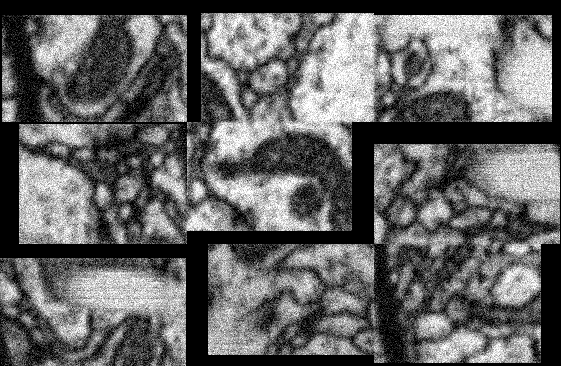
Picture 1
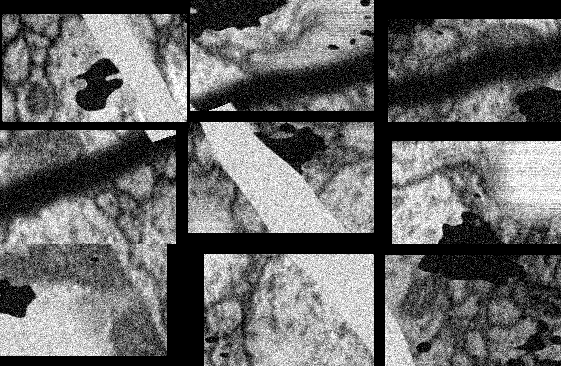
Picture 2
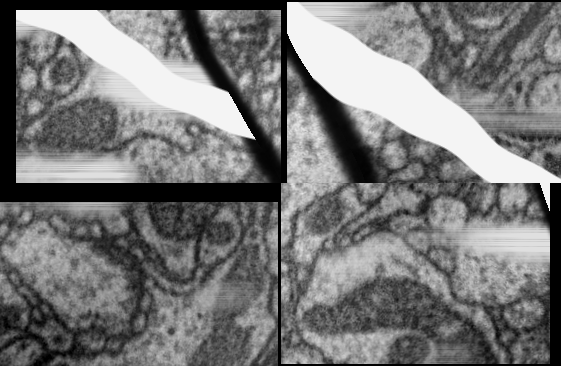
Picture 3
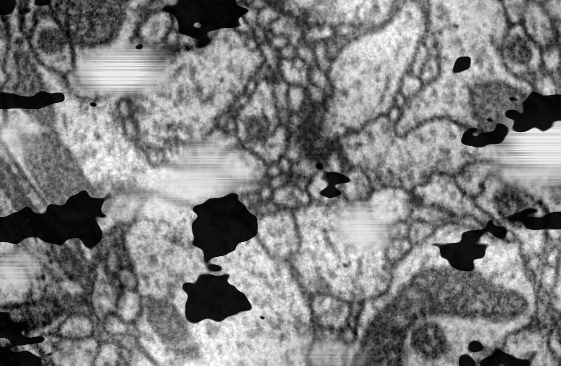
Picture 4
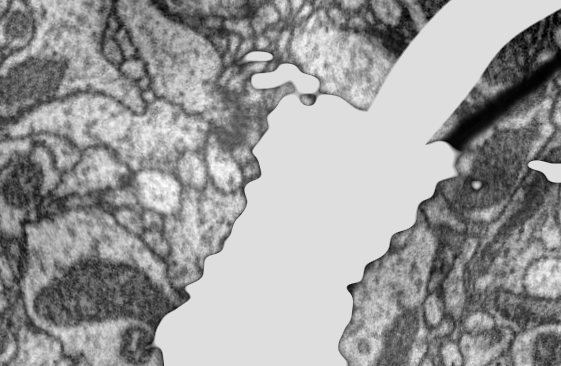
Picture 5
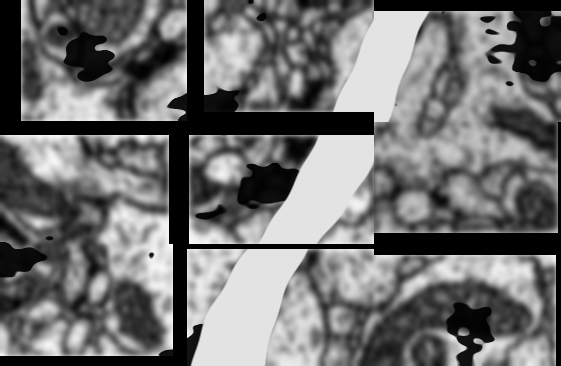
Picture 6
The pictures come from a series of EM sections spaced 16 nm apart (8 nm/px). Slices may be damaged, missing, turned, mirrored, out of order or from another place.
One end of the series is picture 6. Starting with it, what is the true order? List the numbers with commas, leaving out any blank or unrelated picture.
6, 5, 4, 3, 2, 1

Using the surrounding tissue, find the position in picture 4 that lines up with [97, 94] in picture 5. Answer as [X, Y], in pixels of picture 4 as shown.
[439, 118]

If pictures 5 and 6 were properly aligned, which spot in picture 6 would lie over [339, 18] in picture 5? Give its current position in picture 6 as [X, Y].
[217, 24]

